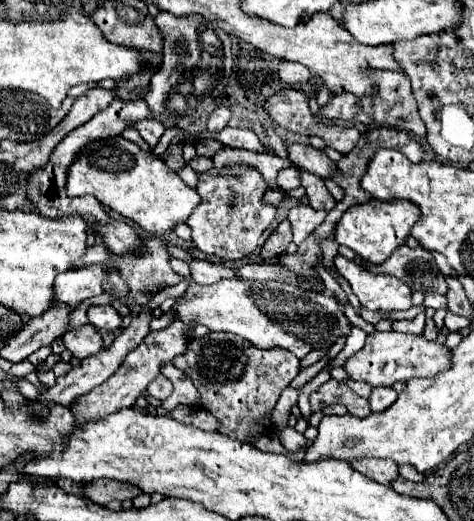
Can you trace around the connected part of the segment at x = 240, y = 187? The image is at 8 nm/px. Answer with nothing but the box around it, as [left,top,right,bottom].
[188,169,276,261]

